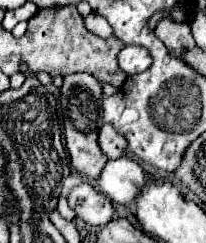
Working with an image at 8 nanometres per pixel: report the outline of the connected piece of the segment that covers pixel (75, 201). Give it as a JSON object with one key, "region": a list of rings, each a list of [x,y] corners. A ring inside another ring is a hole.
{"region":[[[81,184],[71,190],[69,206],[77,212],[77,218],[91,226],[105,226],[115,214],[113,202],[89,184]]]}

